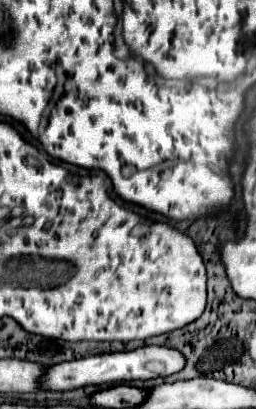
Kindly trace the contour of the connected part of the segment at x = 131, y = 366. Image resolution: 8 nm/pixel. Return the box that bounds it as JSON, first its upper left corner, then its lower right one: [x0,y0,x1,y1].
[42,345,186,391]

